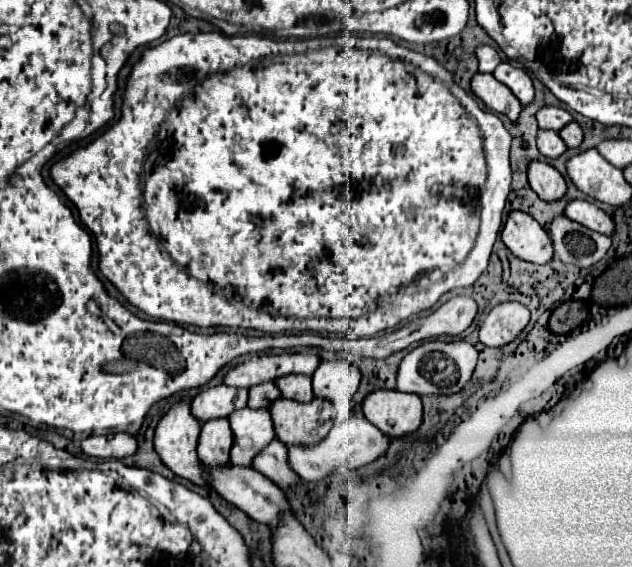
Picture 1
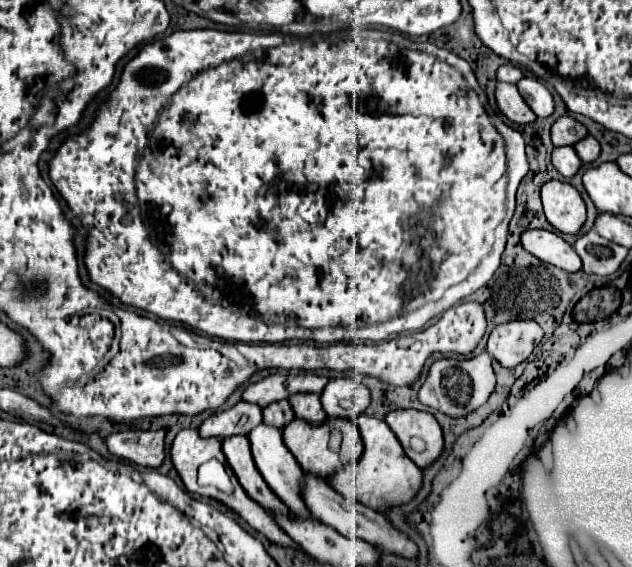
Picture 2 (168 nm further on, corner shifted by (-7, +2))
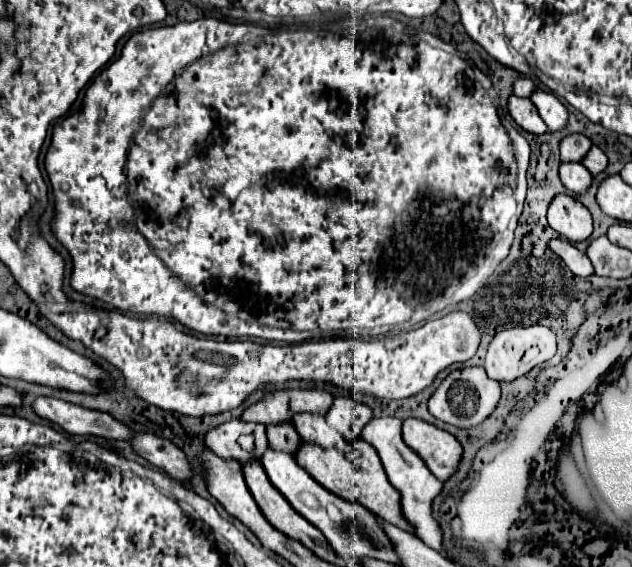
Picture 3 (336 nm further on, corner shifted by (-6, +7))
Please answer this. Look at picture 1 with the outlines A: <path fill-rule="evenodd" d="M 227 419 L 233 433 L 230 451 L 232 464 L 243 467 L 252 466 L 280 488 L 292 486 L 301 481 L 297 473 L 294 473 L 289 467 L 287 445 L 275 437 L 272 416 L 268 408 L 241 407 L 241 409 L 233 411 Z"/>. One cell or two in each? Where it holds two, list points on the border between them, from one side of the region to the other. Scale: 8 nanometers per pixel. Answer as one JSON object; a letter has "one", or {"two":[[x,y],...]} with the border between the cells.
{"A":{"two":[[275,438],[270,440],[251,459],[251,465]]}}

